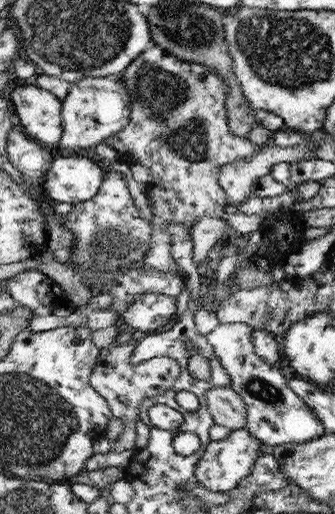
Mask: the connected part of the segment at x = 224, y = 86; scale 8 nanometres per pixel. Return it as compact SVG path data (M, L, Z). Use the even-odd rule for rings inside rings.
M160 46L148 49L138 58L128 71L124 72L125 82L131 88L134 98L134 113L132 123L122 133L108 138L105 142L111 148L122 152L126 158L126 164L144 164L152 168L154 180L149 185L150 192L158 192L150 196L151 206L155 209L154 219L154 248L152 248L146 267L166 273L186 274L184 268L174 258L174 240L170 234L170 223L180 221L188 225L192 236L192 224L200 216L210 216L214 219L222 219L223 209L228 202L227 191L219 182L220 167L228 163L234 163L238 159L250 157L262 150L264 146L252 145L249 142L238 142L240 137L228 134L228 112L226 98L229 85L225 78L221 78L217 72L202 63L188 63L170 52L164 52Z

